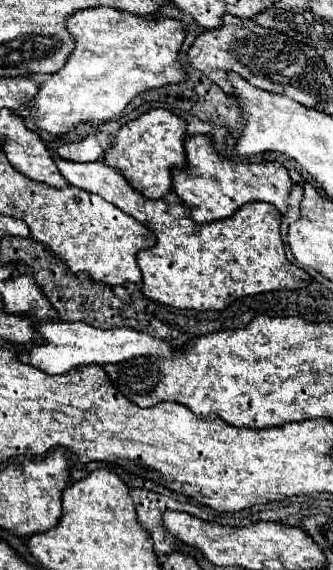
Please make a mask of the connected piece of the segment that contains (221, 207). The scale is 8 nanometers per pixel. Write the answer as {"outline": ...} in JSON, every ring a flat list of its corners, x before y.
{"outline":[[190,136,190,138,186,138,184,150,186,150,188,166,186,166,186,170,174,170,174,192,190,208,192,220,196,224,208,224,208,222,214,222,214,220,228,218,240,206,244,206,246,202,252,202,252,200,254,202,268,202,268,204,276,206,280,210,280,214,286,214,292,180,290,180,290,176,288,176,288,172,286,172,286,168,282,164,278,164,278,162,260,162,260,164,236,164,236,162,230,162,230,160,218,156,212,150,212,142,206,136]]}

